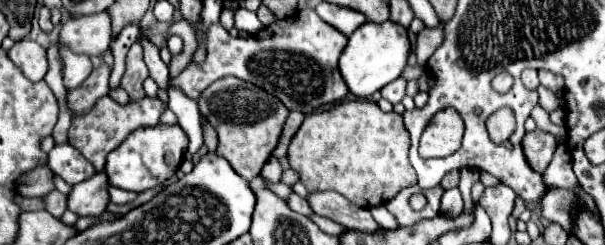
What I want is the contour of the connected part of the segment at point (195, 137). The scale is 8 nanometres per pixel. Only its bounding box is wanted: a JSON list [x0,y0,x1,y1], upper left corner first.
[168,89,202,151]

